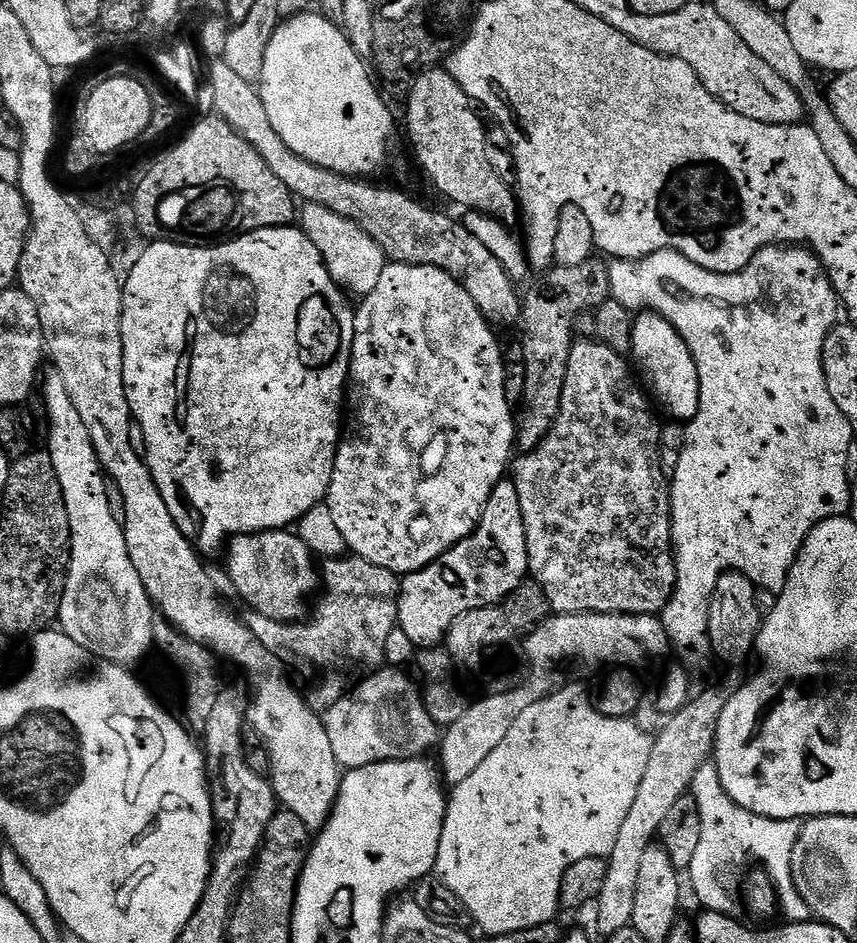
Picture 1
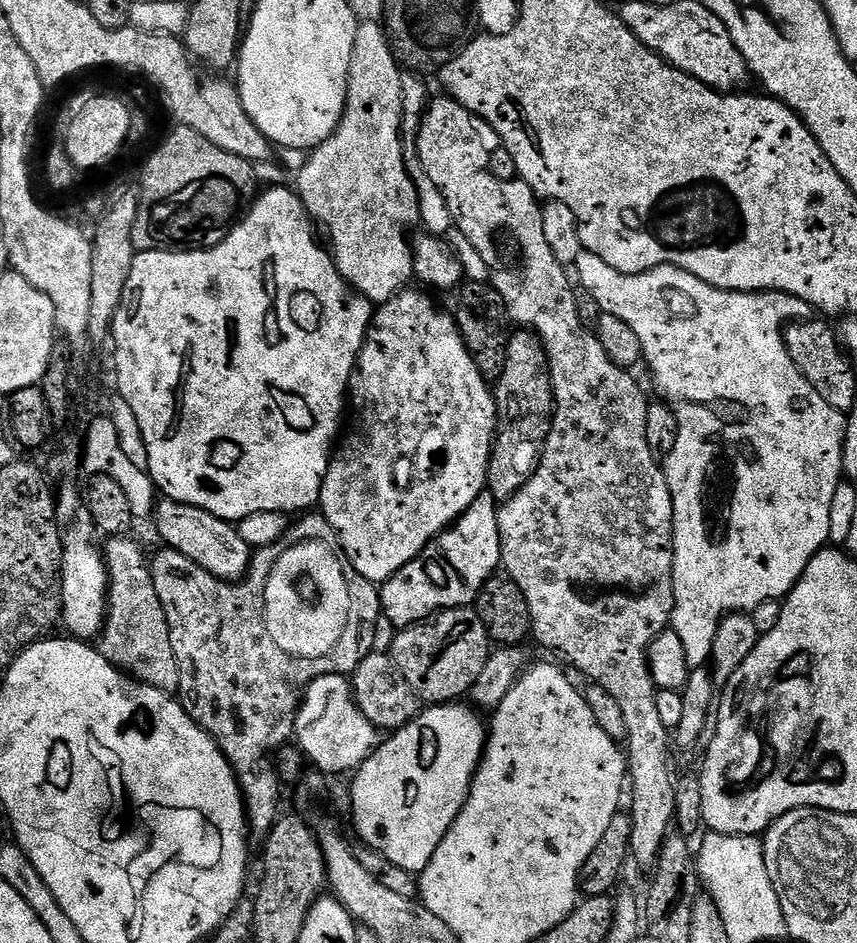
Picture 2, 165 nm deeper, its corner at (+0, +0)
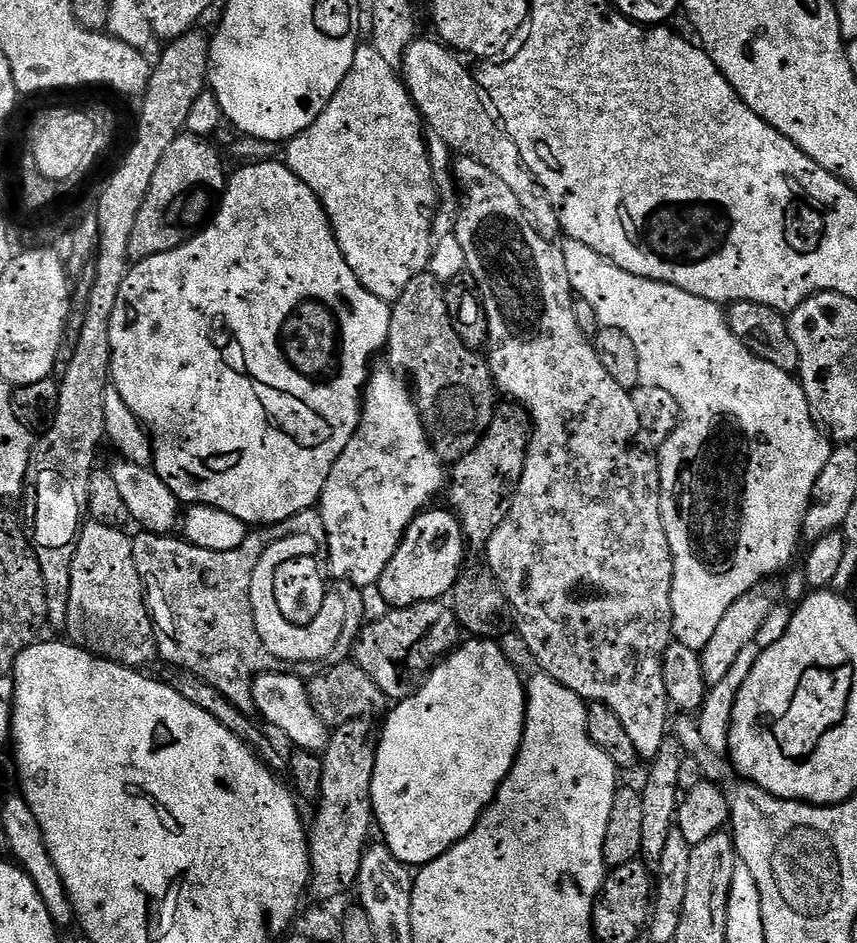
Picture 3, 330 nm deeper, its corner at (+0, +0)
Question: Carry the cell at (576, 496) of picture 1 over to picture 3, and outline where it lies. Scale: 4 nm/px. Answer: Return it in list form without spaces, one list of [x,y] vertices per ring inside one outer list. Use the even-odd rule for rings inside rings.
[[[460,156],[455,161],[454,173],[458,189],[458,215],[456,218],[455,235],[466,253],[468,263],[466,272],[474,281],[478,295],[484,306],[488,319],[488,342],[486,359],[497,389],[504,392],[509,401],[521,405],[532,421],[532,439],[528,442],[528,457],[522,470],[520,484],[512,495],[512,505],[502,518],[502,526],[494,530],[486,549],[487,567],[492,569],[502,590],[506,594],[509,606],[512,607],[515,631],[520,631],[524,644],[530,655],[536,659],[536,668],[545,672],[554,682],[562,682],[566,690],[574,690],[585,702],[605,704],[622,718],[622,726],[626,726],[626,734],[630,734],[630,742],[634,742],[634,750],[641,761],[650,762],[662,750],[665,740],[670,736],[670,705],[666,694],[666,682],[662,682],[662,660],[666,654],[666,646],[674,643],[672,634],[672,583],[674,582],[674,562],[670,542],[666,538],[666,526],[662,526],[662,498],[660,497],[660,466],[657,457],[651,451],[638,446],[636,431],[638,430],[638,410],[632,401],[629,389],[618,386],[606,366],[598,362],[595,343],[584,336],[575,321],[572,309],[574,293],[570,274],[566,274],[566,258],[562,250],[553,241],[542,238],[534,226],[526,218],[522,210],[522,202],[494,170],[482,166],[469,156]]]

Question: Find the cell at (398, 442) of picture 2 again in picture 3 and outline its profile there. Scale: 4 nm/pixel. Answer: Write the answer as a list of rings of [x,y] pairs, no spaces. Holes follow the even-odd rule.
[[[377,367],[369,375],[368,382],[364,386],[360,421],[346,450],[338,454],[338,462],[334,462],[330,478],[326,478],[326,486],[322,490],[318,505],[320,520],[324,523],[323,539],[326,541],[329,564],[327,567],[330,572],[332,567],[333,577],[336,575],[340,580],[349,580],[356,590],[370,587],[379,581],[390,558],[394,558],[410,522],[420,512],[425,511],[435,501],[432,499],[439,492],[441,495],[446,488],[445,465],[432,451],[424,423],[420,421],[416,409],[411,387],[391,367],[383,367],[380,369]]]

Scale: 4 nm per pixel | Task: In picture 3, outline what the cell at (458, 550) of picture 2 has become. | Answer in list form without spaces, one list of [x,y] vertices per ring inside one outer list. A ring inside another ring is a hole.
[[[429,507],[410,522],[394,558],[386,566],[378,585],[389,609],[409,608],[431,600],[443,601],[465,567],[464,531],[456,513],[447,507]]]

